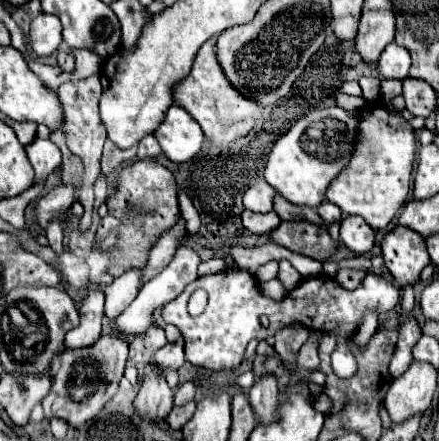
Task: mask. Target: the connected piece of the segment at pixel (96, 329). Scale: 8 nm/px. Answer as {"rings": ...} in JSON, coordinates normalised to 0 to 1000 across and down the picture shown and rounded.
{"rings":[[[200,658],[182,685],[187,735],[150,757],[155,789],[205,789],[219,780],[232,753],[237,721],[237,667],[228,658]]]}

